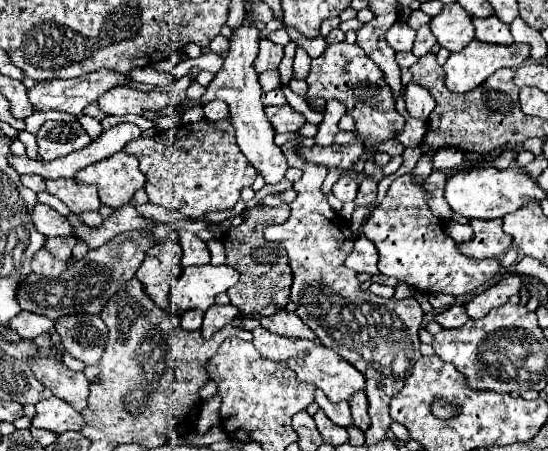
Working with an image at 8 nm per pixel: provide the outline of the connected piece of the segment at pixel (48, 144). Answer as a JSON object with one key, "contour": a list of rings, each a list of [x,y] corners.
{"contour":[[[45,121],[37,133],[39,155],[45,161],[65,157],[71,151],[83,149],[91,143],[91,137],[79,121]]]}

